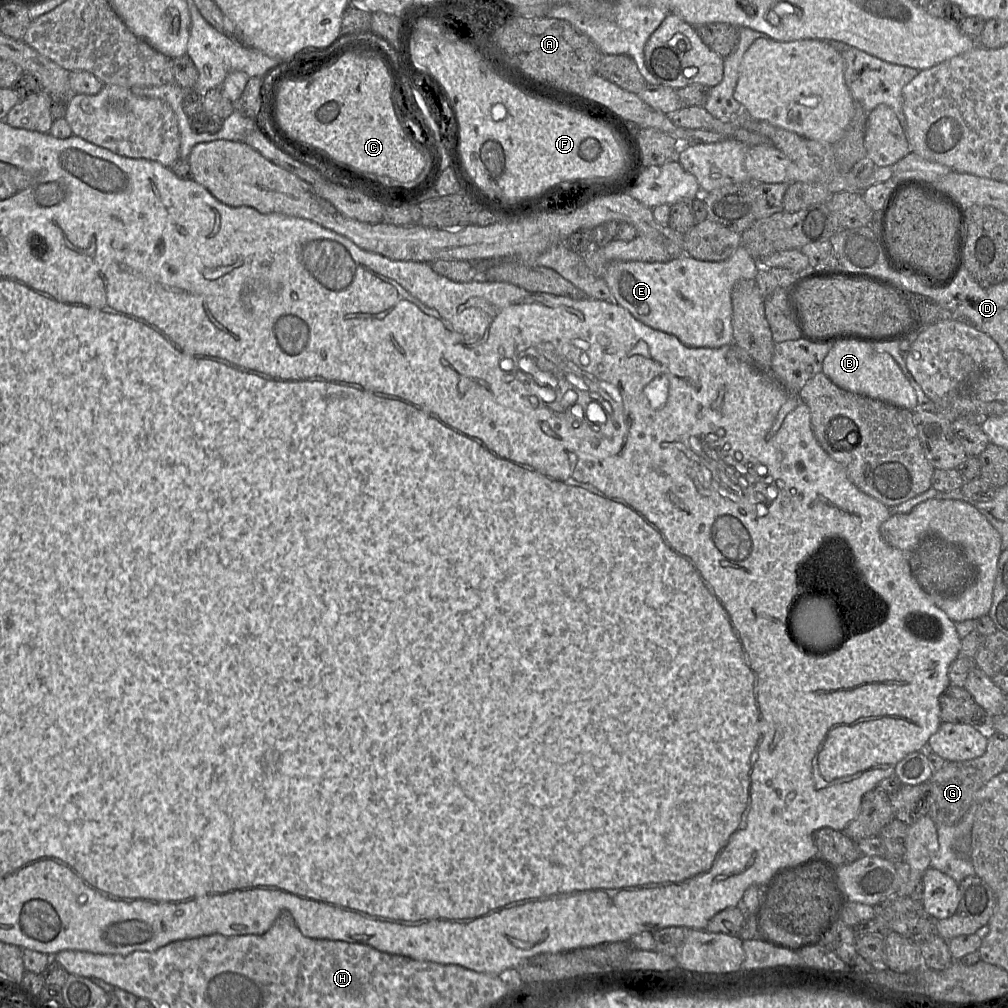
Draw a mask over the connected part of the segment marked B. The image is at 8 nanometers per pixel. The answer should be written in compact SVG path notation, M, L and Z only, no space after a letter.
M852 340L832 344L823 361L823 373L837 386L849 392L915 411L920 408L917 394L894 358L876 350L874 343Z

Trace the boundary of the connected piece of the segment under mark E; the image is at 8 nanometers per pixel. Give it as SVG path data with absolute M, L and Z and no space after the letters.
M741 245L733 255L720 262L701 261L691 256L680 256L668 262L611 261L603 269L603 279L614 302L635 319L659 332L676 338L693 348L719 348L733 344L732 291L744 279L755 279L757 261Z

